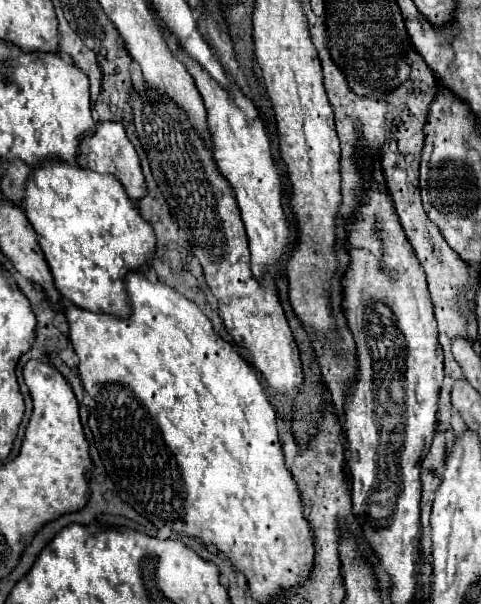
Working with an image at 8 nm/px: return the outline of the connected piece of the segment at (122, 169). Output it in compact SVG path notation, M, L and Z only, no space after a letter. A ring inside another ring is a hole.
M112 121L100 123L96 133L92 137L86 137L80 143L80 155L78 155L76 163L82 169L114 175L124 185L124 189L126 189L126 193L132 201L140 201L148 193L146 183L144 183L144 175L142 175L142 169L140 169L138 153L134 149L134 145L128 141L128 137L124 133L124 127L120 123L112 123Z

